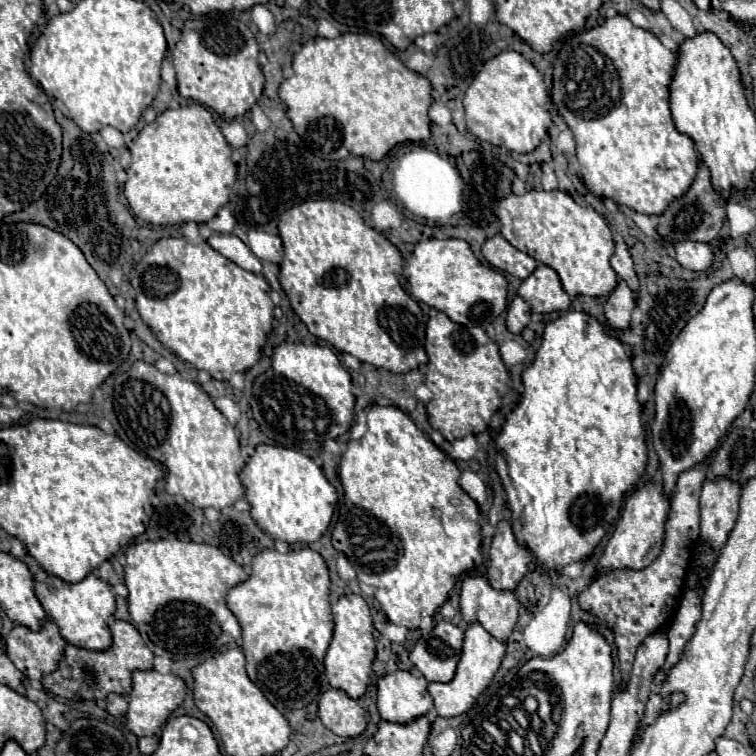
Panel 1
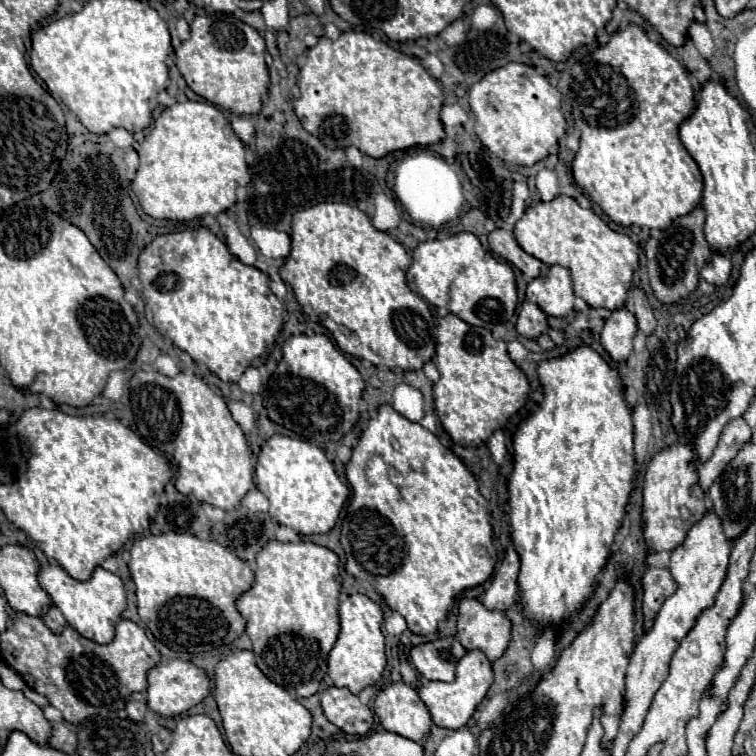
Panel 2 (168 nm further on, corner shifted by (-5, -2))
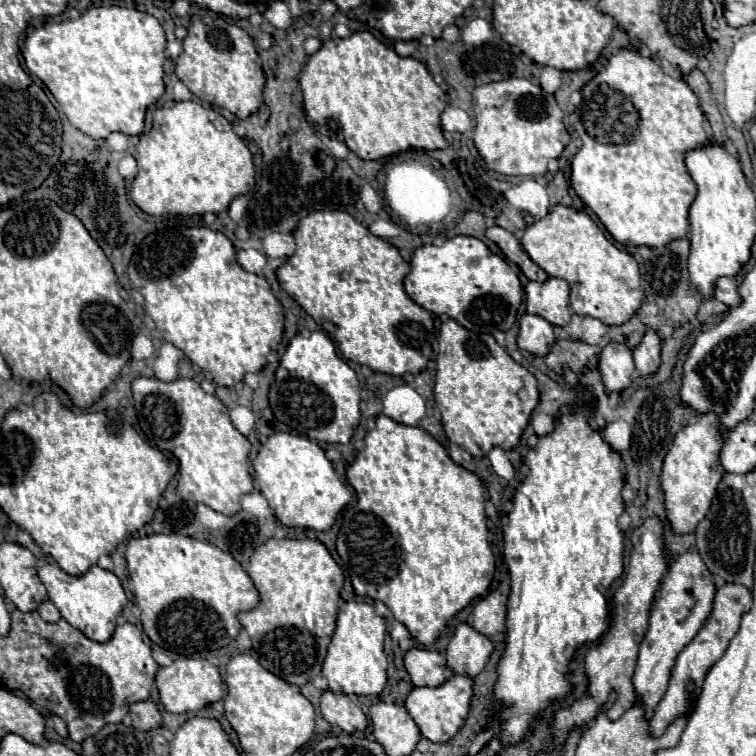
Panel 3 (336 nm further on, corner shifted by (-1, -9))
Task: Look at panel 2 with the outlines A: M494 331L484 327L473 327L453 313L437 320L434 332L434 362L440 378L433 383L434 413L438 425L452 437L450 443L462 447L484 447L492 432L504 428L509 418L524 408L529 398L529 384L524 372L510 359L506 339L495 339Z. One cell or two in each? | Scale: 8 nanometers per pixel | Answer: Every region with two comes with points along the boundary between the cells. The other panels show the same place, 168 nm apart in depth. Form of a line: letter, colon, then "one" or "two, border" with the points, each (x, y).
A: one

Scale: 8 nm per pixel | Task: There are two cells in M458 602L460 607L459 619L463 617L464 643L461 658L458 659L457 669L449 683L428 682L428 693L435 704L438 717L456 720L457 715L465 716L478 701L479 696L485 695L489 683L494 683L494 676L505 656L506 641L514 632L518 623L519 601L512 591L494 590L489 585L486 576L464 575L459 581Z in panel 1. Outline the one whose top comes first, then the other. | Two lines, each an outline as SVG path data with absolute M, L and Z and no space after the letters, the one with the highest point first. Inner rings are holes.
M464 575L460 579L458 587L460 588L458 594L459 619L463 617L463 621L465 621L463 625L473 626L473 623L479 623L490 635L493 635L493 638L506 642L518 623L520 605L514 592L494 590L485 575L481 577Z
M473 623L473 626L465 626L464 643L461 658L458 659L457 669L453 679L449 683L428 682L428 693L435 704L438 717L456 720L457 715L465 716L478 701L479 696L485 695L485 689L489 683L494 683L494 676L500 667L501 660L505 656L506 642L493 638L482 625Z

